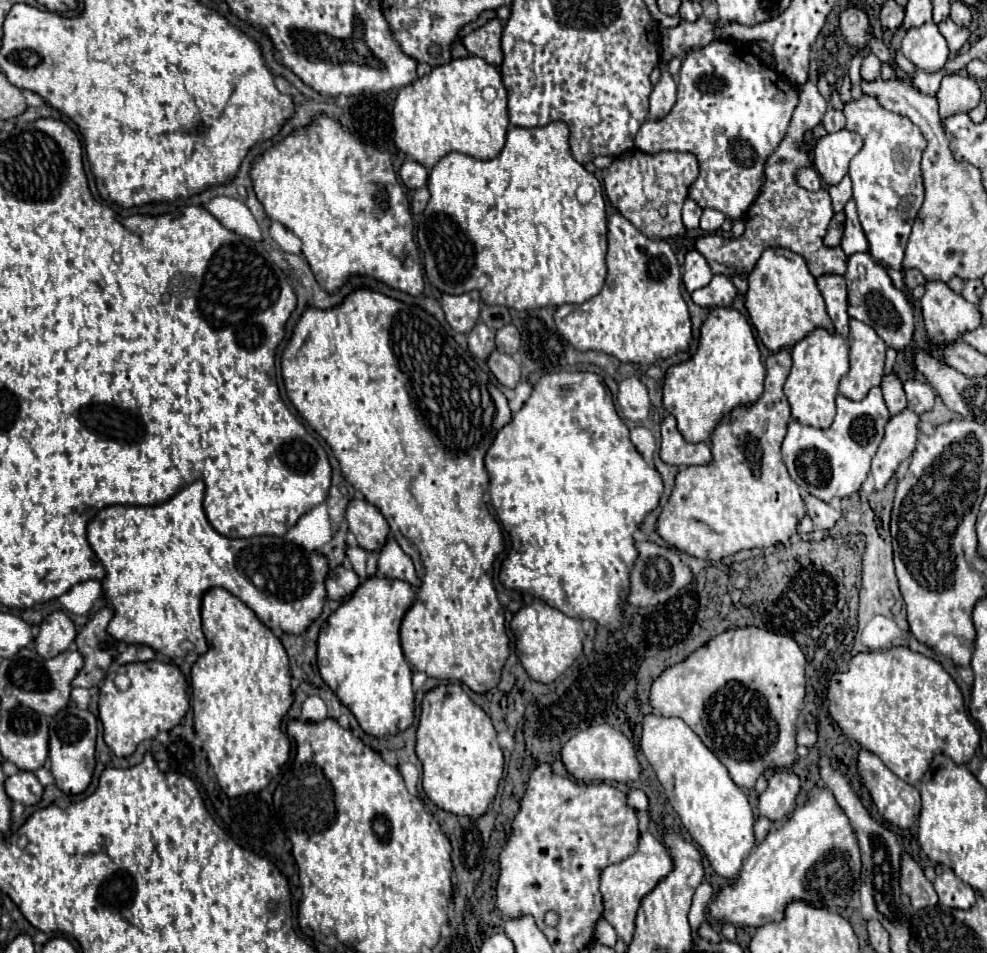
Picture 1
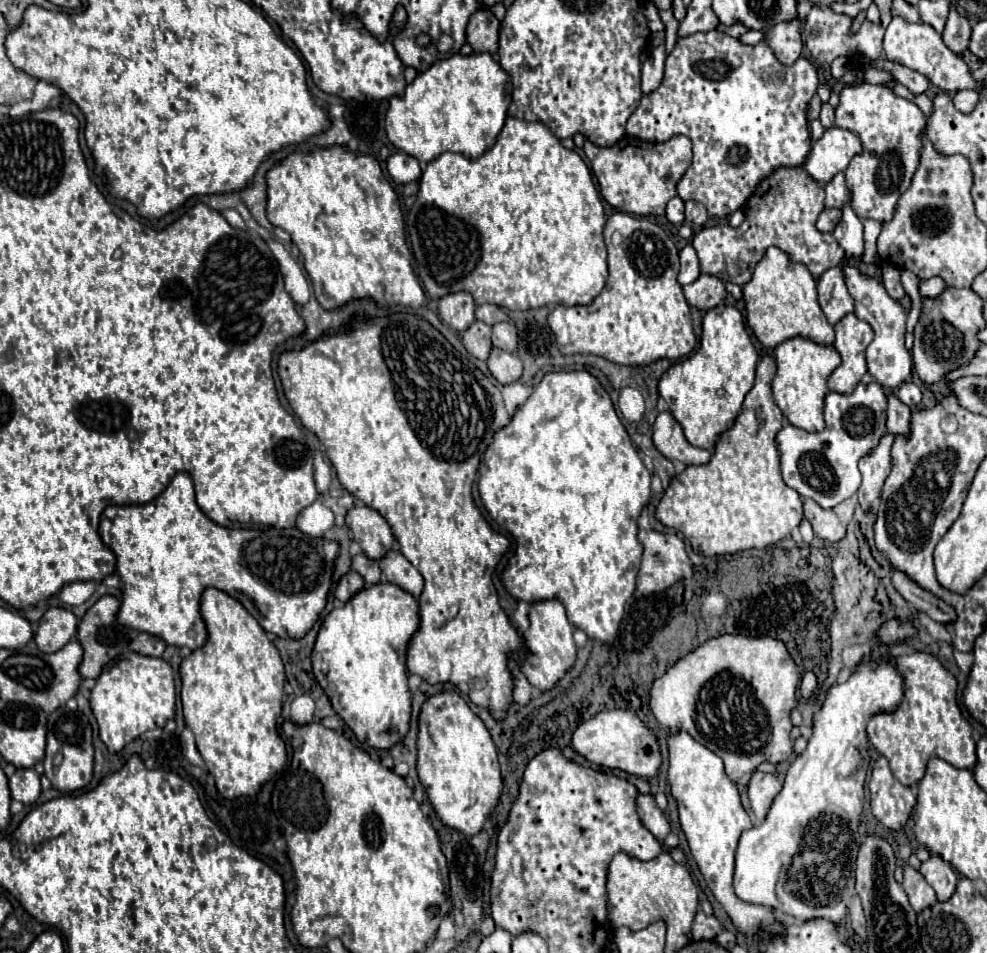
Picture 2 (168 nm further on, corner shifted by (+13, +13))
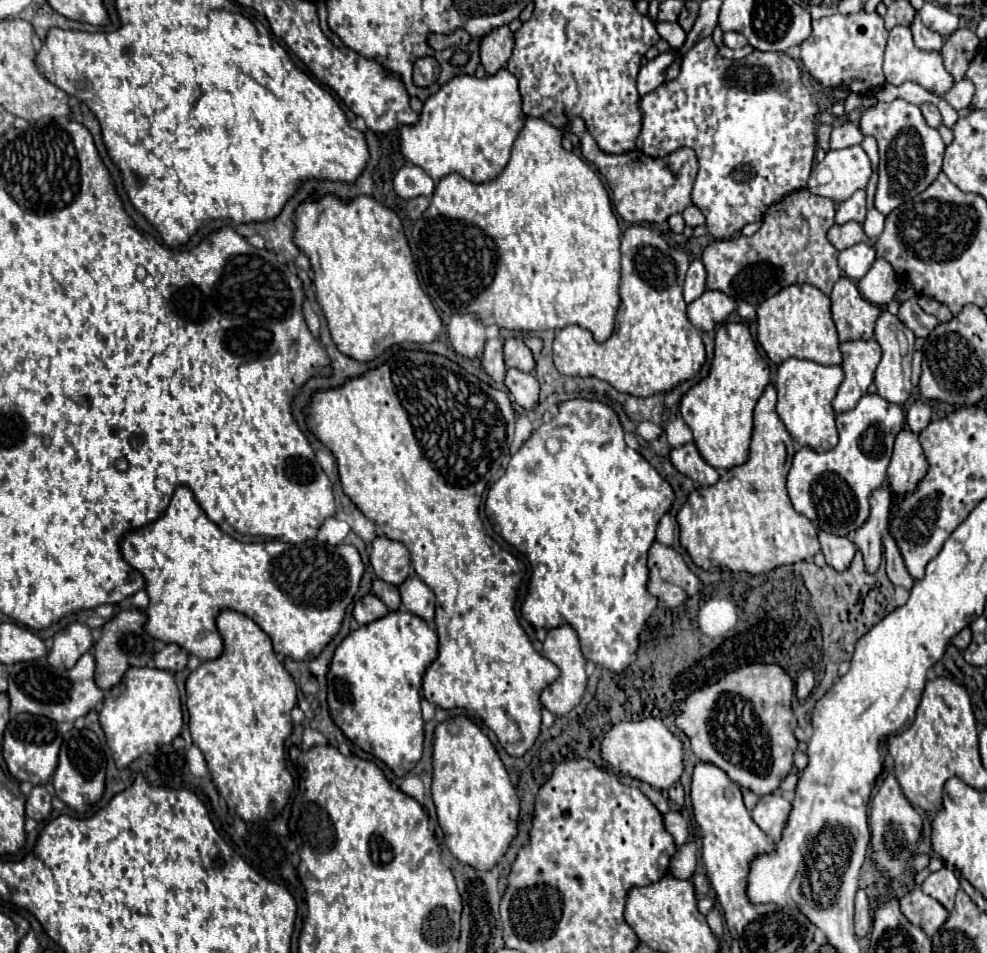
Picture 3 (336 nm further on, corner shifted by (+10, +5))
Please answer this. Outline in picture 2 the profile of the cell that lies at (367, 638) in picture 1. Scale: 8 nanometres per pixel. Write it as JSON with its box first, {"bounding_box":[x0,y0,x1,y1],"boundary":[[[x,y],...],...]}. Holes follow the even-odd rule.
{"bounding_box":[312,583,420,749],"boundary":[[[378,583],[356,593],[344,607],[336,607],[324,619],[314,651],[312,667],[316,681],[328,695],[334,711],[346,721],[354,731],[356,739],[368,743],[376,749],[392,749],[404,739],[410,729],[412,713],[412,693],[408,689],[408,671],[406,671],[406,651],[412,635],[420,625],[420,607],[418,601],[392,583]]]}

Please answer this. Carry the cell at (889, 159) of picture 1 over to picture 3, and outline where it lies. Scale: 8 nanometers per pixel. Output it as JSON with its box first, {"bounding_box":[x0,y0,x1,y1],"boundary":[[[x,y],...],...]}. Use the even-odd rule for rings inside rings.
{"bounding_box":[861,99,945,215],"boundary":[[[895,99],[891,103],[877,103],[863,109],[861,123],[863,135],[873,135],[879,145],[879,181],[875,191],[875,209],[889,215],[901,203],[913,199],[925,191],[941,171],[945,143],[937,129],[929,127],[917,105],[905,99]]]}

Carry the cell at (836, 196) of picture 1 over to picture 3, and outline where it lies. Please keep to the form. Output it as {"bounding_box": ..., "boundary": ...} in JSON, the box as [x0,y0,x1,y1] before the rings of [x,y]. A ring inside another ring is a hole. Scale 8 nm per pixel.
{"bounding_box":[835,189,865,225],"boundary":[[[859,189],[855,191],[855,195],[851,195],[851,199],[845,199],[843,203],[837,205],[837,213],[835,213],[835,223],[843,225],[847,221],[863,221],[865,219],[865,191]]]}

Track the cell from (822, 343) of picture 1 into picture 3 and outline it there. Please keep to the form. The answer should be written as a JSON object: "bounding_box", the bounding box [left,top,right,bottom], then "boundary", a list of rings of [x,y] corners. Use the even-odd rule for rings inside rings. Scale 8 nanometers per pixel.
{"bounding_box":[777,359,843,451],"boundary":[[[787,359],[777,371],[777,413],[787,431],[799,445],[807,445],[815,451],[829,451],[837,445],[835,411],[831,399],[843,381],[843,369],[839,365],[819,365],[809,359]]]}

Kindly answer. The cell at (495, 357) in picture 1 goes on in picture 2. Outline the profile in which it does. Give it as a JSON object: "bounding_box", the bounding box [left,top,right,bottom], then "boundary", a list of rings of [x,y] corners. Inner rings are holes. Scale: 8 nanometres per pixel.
{"bounding_box":[488,349,522,385],"boundary":[[[492,349],[492,355],[488,359],[488,369],[496,377],[500,385],[510,385],[522,377],[522,361],[518,355],[508,355],[506,351]]]}

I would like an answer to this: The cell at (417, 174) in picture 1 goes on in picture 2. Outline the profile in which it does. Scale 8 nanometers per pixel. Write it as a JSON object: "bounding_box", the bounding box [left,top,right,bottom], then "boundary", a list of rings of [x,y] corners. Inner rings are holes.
{"bounding_box":[388,153,422,183],"boundary":[[[394,153],[388,159],[388,173],[394,179],[394,183],[410,183],[410,181],[418,181],[422,175],[420,163],[416,157],[406,155],[406,153]]]}

